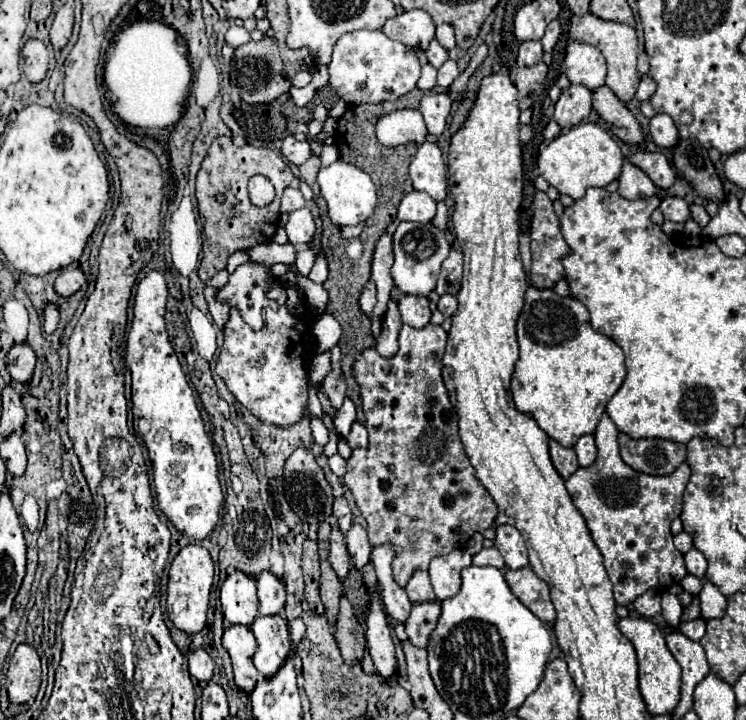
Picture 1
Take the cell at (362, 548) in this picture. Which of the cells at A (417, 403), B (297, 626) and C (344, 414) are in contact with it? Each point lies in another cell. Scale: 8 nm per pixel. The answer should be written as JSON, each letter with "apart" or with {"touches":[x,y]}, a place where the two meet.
{"A":{"touches":[368,537]},"B":"apart","C":"apart"}

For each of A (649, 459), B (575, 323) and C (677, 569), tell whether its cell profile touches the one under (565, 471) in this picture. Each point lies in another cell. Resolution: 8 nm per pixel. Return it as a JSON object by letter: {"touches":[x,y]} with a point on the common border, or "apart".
{"A":"apart","B":{"touches":[561,444]},"C":{"touches":[571,474]}}

